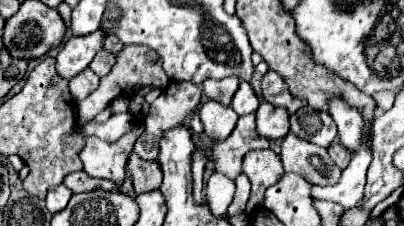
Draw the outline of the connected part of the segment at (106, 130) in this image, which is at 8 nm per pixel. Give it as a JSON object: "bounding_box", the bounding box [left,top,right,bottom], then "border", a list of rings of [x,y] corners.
{"bounding_box":[83,112,137,142],"border":[[[129,112],[115,114],[101,124],[90,120],[83,125],[85,137],[96,136],[107,142],[115,142],[125,132],[129,132],[129,128],[133,128],[133,120],[137,120],[137,118]]]}

